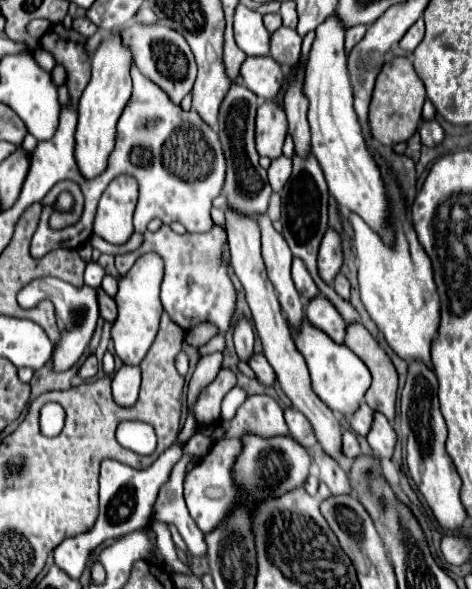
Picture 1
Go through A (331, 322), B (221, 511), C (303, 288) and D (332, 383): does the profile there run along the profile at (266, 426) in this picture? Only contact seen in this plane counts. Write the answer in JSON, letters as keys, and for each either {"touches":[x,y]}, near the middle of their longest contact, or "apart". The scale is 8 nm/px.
{"A":"apart","B":{"touches":[226,437]},"C":"apart","D":"apart"}

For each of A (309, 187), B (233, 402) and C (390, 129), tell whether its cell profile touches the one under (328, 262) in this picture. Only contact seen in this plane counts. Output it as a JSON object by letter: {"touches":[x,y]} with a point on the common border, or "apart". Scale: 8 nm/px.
{"A":{"touches":[318,252]},"B":"apart","C":"apart"}

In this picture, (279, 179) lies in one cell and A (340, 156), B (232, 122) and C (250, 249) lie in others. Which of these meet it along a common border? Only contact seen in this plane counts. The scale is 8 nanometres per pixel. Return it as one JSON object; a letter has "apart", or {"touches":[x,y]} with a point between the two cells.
{"A":"apart","B":{"touches":[269,181]},"C":"apart"}

